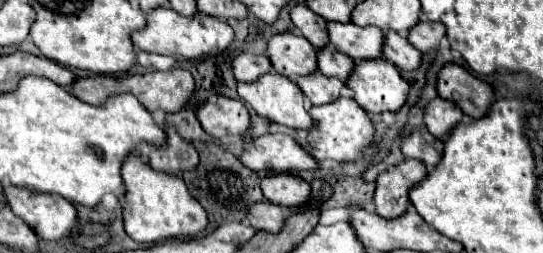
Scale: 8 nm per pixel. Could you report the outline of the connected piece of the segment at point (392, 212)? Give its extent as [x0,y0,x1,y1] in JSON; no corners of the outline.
[375,159,427,219]

